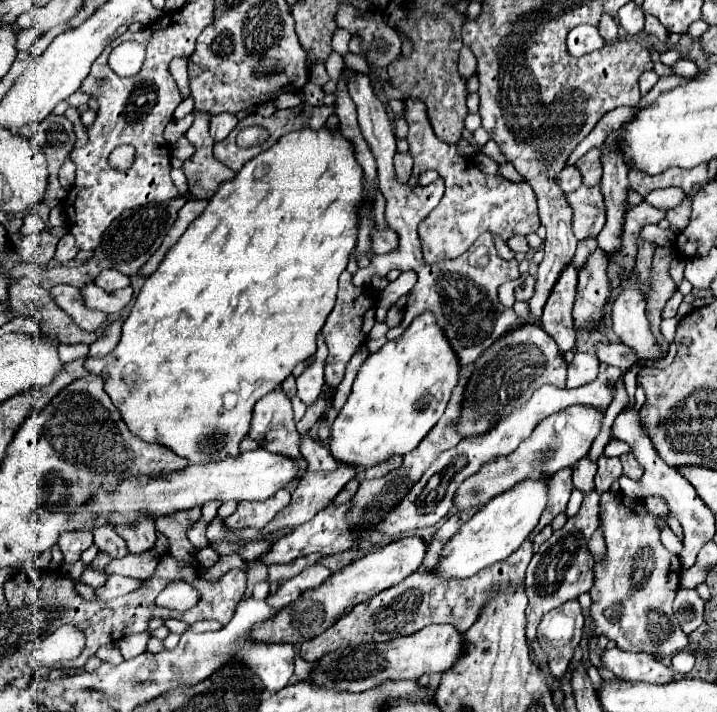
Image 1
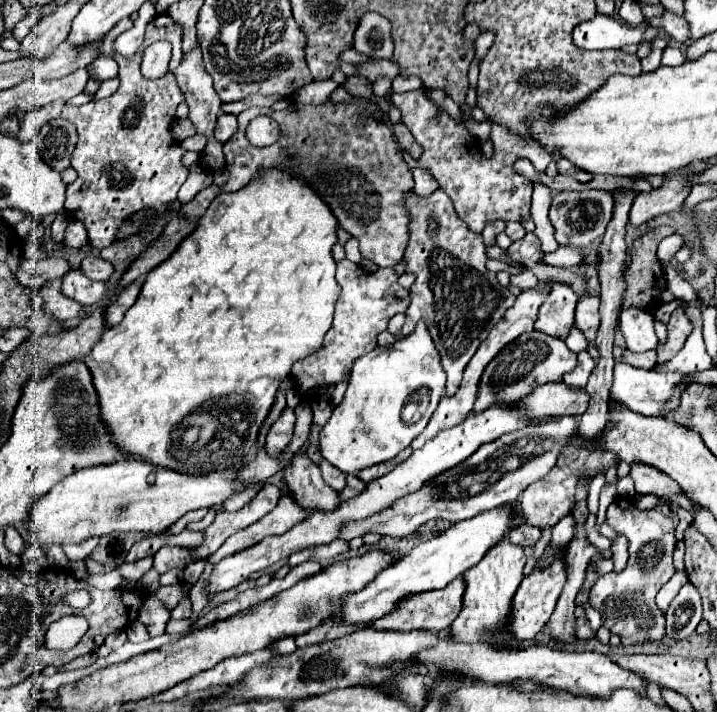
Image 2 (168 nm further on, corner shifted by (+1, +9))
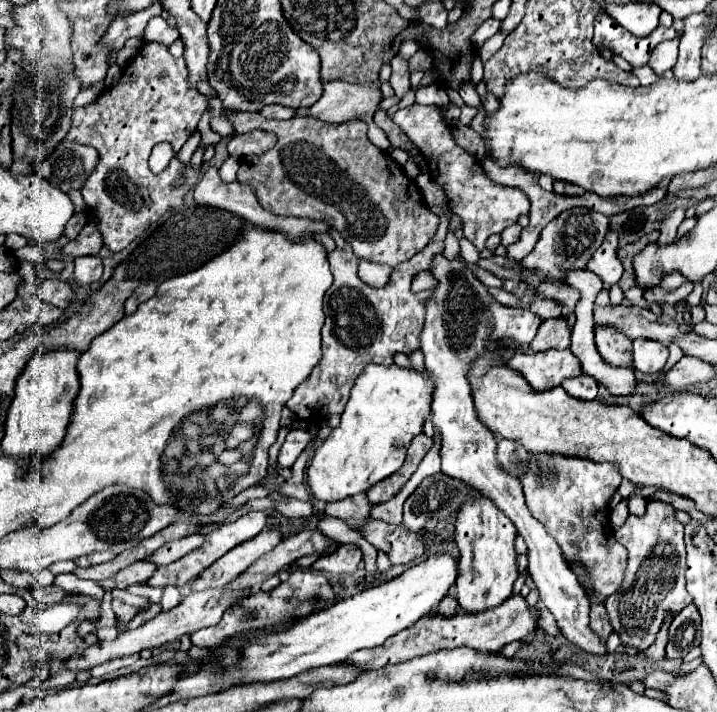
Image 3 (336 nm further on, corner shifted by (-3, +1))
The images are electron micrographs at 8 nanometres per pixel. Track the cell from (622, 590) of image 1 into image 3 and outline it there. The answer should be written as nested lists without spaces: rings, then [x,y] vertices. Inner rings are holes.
[[[653,500],[645,516],[629,514],[625,526],[615,532],[615,538],[627,548],[627,570],[621,588],[605,600],[605,608],[621,642],[641,652],[655,642],[667,614],[675,616],[681,608],[691,604],[691,596],[685,590],[683,524],[675,520],[673,506]]]

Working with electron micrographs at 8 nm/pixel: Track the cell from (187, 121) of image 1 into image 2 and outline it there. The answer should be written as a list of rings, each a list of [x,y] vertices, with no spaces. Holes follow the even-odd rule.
[[[177,118],[177,120],[173,122],[173,126],[171,126],[171,134],[173,134],[175,140],[181,142],[181,140],[193,136],[193,134],[195,134],[195,128],[193,128],[193,124],[191,124],[189,118],[183,118],[183,120]]]

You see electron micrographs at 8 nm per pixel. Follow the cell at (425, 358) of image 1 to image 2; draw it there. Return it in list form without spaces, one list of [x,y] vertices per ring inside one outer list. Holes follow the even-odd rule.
[[[419,320],[415,330],[409,336],[399,338],[391,346],[375,348],[369,354],[363,354],[361,358],[355,360],[349,378],[349,388],[343,396],[343,402],[333,410],[333,416],[321,430],[319,442],[321,442],[323,458],[329,460],[345,474],[357,474],[361,468],[391,460],[403,448],[407,448],[413,438],[417,438],[425,430],[427,422],[431,420],[445,392],[445,382],[447,382],[447,374],[441,368],[441,356],[433,346],[425,322]]]

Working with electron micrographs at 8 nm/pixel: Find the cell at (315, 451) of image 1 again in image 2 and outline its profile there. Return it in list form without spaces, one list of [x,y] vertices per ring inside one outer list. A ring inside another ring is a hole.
[[[325,458],[319,460],[319,468],[321,468],[321,474],[323,474],[323,480],[335,490],[335,492],[341,492],[345,488],[345,474],[341,470],[337,470],[333,464],[329,464]]]

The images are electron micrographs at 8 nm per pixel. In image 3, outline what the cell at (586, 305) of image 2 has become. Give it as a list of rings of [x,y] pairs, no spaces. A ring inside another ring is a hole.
[[[597,326],[595,330],[595,344],[601,358],[611,366],[633,368],[633,354],[631,354],[631,338],[615,330],[613,326]]]

